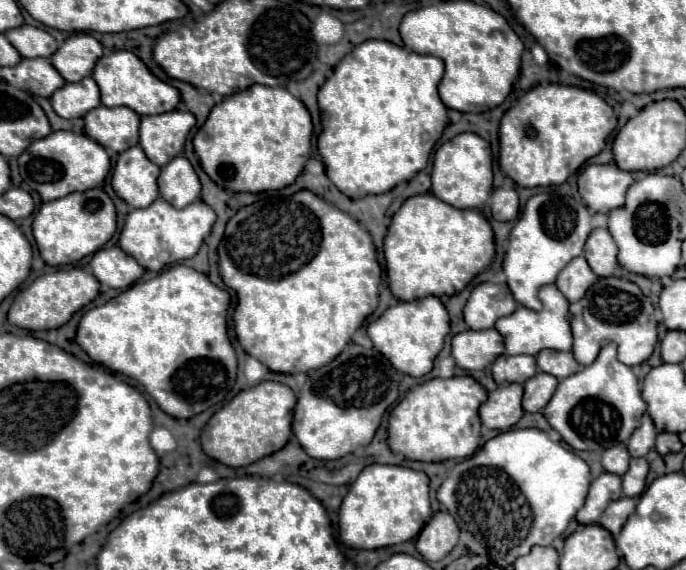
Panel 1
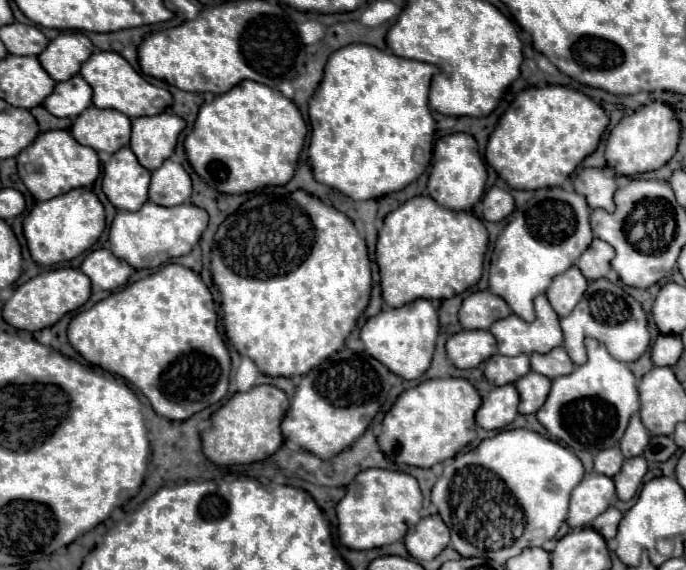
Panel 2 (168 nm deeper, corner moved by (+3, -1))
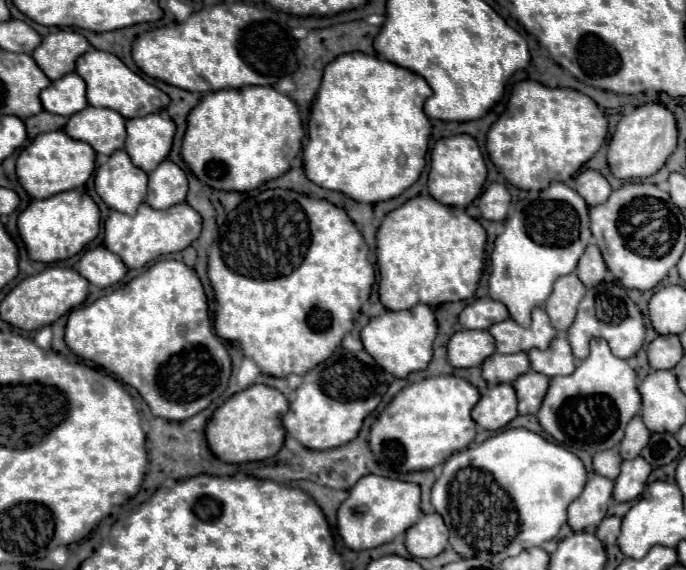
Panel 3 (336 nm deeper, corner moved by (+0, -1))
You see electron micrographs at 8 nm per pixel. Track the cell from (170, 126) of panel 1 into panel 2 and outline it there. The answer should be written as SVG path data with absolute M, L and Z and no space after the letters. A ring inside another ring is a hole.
M159 113L153 117L137 117L131 121L131 127L131 151L145 169L155 171L171 157L185 121L173 113Z

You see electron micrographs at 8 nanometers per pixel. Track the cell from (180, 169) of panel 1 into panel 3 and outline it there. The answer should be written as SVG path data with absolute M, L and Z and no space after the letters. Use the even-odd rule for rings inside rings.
M166 159L164 163L160 163L160 167L156 167L150 173L146 203L154 209L168 209L174 207L176 203L182 203L186 199L186 193L188 193L186 173L176 163Z

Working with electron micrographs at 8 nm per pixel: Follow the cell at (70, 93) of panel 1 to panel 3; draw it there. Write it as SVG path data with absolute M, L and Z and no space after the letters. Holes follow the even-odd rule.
M76 73L64 75L62 79L46 87L40 93L40 99L46 111L58 113L62 117L72 117L76 111L82 111L84 107L88 107L86 83Z

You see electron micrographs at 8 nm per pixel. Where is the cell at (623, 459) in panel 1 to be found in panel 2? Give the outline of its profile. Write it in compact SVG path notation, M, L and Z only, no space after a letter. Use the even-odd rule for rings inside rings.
M611 447L611 449L601 451L595 457L595 471L601 473L601 475L613 477L613 475L617 475L617 471L621 471L621 463L623 463L621 449L619 447Z

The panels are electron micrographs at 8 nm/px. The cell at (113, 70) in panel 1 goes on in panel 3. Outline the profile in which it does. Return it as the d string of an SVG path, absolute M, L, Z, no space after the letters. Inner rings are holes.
M98 49L86 51L76 61L76 73L86 81L88 103L92 107L114 109L114 111L122 113L126 119L144 117L144 115L150 115L150 113L160 113L170 103L170 97L164 91L160 91L158 87L144 81L138 73L130 71L116 55L106 53L106 51L98 51Z

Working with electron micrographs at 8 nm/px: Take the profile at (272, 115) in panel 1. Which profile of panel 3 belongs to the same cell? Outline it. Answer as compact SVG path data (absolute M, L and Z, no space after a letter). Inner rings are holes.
M274 87L222 89L206 95L188 115L188 129L182 141L182 157L190 171L208 187L222 191L252 191L270 179L284 175L298 151L302 151L304 127L296 103Z

